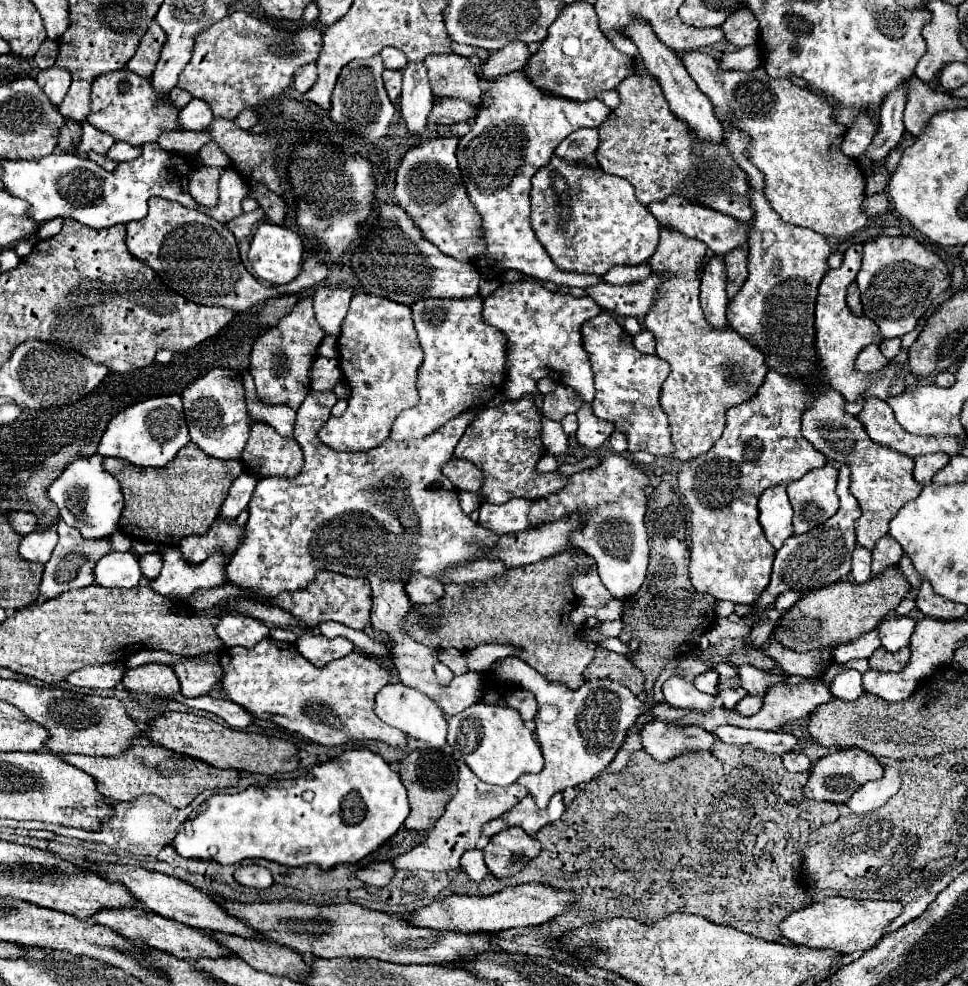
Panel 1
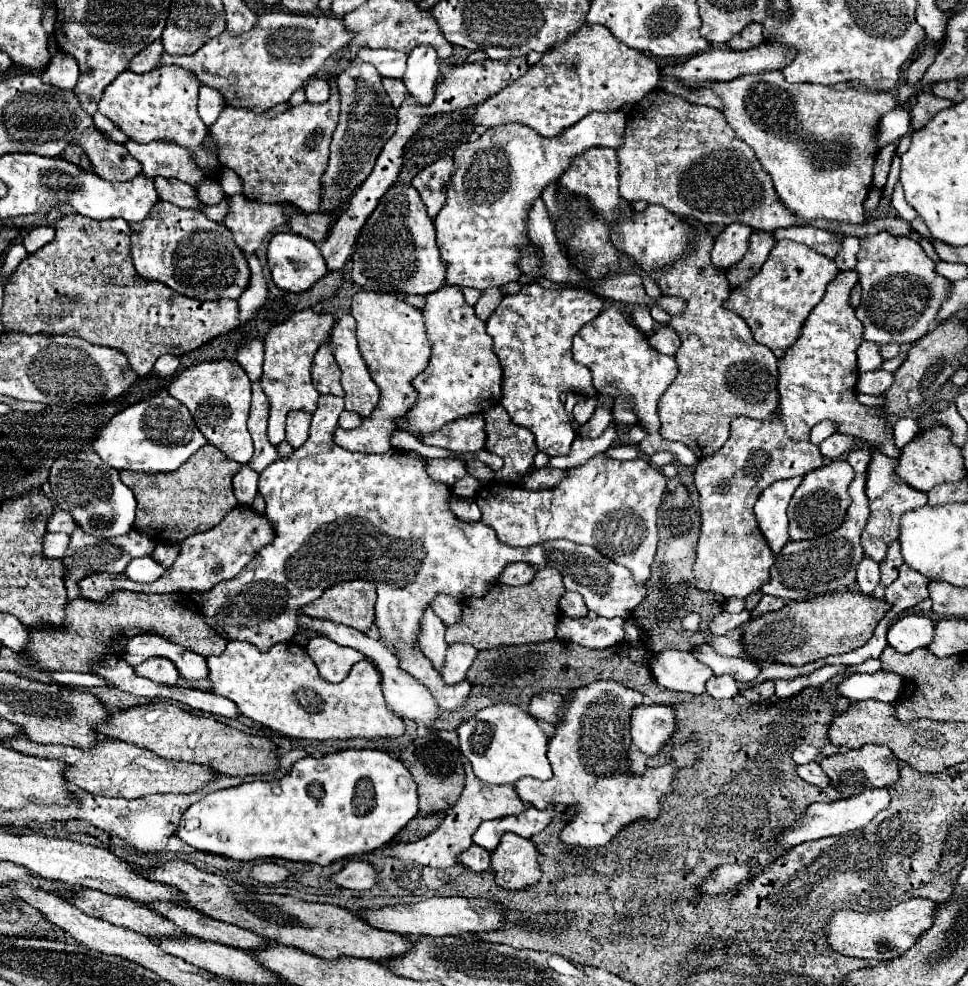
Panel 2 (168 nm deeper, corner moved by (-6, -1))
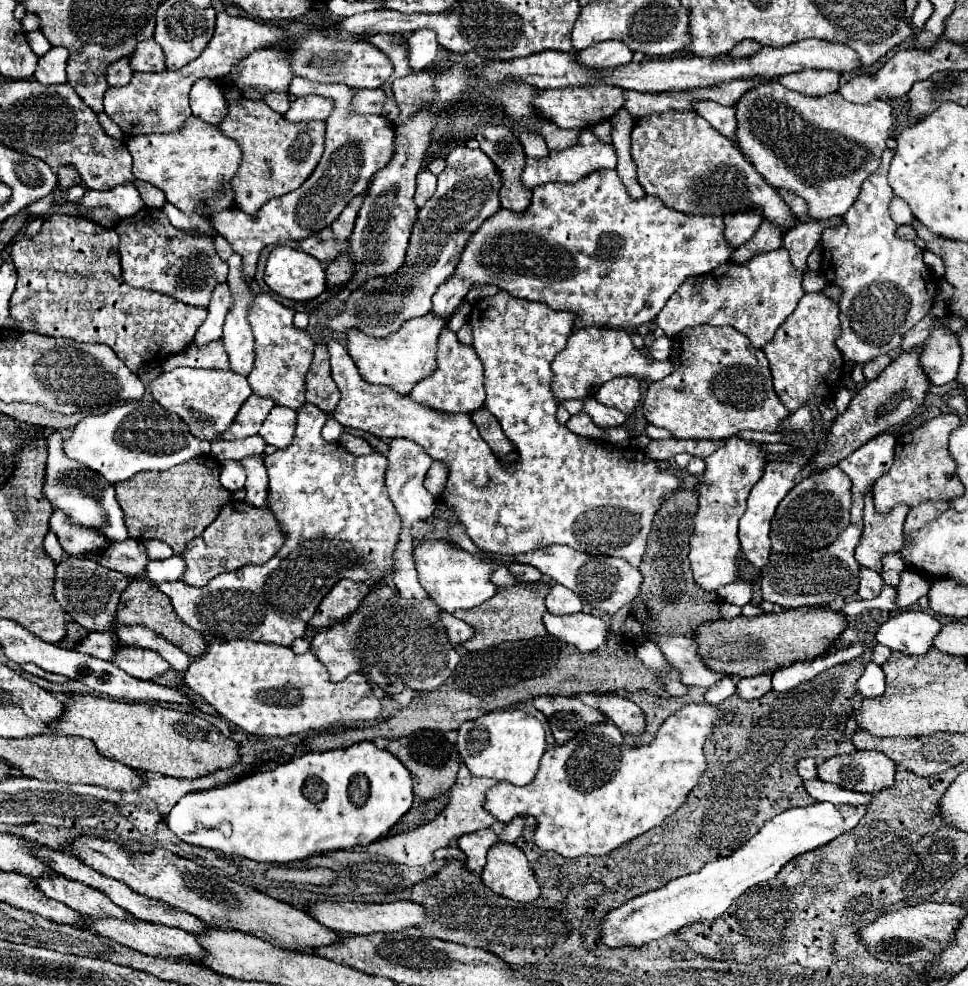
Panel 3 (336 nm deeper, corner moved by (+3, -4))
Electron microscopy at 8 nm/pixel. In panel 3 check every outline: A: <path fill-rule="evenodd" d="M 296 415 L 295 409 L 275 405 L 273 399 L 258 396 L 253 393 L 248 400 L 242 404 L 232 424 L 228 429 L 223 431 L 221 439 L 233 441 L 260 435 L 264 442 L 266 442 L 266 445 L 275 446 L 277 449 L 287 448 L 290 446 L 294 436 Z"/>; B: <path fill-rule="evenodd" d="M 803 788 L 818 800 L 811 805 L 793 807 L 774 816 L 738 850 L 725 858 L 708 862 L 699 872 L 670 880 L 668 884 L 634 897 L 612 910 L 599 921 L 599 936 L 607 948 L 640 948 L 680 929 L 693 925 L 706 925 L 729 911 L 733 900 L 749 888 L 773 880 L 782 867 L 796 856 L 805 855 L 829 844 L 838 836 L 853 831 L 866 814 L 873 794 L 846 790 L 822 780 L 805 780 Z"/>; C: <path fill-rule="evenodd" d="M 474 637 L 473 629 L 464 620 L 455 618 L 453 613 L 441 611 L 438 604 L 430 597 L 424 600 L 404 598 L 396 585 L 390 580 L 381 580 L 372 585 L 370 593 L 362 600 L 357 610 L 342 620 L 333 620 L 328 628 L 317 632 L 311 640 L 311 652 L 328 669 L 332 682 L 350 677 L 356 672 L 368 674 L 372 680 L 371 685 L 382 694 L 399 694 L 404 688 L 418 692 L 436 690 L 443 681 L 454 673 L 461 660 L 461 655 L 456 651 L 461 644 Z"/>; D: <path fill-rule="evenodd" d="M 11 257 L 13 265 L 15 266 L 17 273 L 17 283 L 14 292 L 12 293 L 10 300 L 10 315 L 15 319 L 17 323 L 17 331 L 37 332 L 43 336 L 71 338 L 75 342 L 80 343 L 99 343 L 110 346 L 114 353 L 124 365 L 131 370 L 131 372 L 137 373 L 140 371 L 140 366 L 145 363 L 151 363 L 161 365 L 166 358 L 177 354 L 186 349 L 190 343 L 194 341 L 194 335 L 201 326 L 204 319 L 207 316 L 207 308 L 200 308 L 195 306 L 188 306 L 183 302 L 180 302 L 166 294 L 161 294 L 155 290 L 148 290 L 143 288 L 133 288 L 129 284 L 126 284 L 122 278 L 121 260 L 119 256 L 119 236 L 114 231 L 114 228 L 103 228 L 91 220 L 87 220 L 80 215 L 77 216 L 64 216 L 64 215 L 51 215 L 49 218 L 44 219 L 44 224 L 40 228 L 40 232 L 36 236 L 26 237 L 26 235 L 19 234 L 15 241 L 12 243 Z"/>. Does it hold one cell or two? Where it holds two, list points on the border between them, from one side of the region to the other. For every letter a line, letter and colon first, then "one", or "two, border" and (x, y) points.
A: two, border (274, 404), (262, 421), (257, 431), (258, 434)
B: two, border (818, 802), (829, 801), (834, 804), (861, 804), (865, 807)
C: two, border (441, 611), (440, 624), (445, 629), (450, 643), (455, 648)
D: one

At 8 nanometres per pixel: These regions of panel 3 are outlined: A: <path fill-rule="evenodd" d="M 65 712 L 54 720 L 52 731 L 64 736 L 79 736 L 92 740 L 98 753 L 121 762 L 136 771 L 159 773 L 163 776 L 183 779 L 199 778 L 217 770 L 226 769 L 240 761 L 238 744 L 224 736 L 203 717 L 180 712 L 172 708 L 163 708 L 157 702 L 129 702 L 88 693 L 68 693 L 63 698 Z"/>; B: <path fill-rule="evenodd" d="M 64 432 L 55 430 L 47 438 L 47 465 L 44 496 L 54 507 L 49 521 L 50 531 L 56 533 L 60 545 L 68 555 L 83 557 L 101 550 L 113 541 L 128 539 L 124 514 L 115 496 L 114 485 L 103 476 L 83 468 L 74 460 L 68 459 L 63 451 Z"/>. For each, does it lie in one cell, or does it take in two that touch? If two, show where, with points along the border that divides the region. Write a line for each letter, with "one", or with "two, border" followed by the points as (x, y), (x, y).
A: one
B: two, border (54, 508), (59, 507), (75, 523), (80, 526), (91, 527), (112, 541)

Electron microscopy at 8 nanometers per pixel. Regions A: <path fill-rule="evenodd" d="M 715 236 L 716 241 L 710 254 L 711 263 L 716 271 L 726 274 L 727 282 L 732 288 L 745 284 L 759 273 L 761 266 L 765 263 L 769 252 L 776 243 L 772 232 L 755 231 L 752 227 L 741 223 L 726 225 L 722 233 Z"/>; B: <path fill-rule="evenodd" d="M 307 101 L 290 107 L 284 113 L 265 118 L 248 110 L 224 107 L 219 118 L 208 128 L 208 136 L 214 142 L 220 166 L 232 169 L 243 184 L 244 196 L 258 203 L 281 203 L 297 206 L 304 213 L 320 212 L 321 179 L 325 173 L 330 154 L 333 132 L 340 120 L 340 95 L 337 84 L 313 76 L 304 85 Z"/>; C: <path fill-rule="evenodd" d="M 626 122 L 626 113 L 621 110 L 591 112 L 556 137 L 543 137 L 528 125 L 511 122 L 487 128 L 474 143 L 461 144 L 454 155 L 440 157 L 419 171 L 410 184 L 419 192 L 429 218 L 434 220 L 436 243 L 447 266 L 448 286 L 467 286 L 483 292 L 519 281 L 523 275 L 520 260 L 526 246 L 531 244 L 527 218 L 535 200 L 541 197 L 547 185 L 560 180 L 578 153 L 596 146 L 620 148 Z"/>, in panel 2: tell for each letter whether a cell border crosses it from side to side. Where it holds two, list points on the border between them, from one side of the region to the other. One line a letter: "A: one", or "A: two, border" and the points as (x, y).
A: two, border (753, 229), (749, 235), (744, 254), (726, 273)
B: two, border (331, 82), (329, 84), (329, 94), (325, 100), (320, 103), (307, 101)
C: two, border (452, 156), (453, 172), (447, 183), (446, 202), (434, 219)

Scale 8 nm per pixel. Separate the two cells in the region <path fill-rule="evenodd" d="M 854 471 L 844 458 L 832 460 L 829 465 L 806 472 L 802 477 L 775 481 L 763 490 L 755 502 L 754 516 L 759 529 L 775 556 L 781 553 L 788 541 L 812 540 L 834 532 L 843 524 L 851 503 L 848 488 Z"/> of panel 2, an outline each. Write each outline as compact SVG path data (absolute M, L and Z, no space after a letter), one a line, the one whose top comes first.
M844 458L832 460L829 465L822 465L819 469L806 472L786 509L791 541L819 538L826 533L834 532L843 524L851 503L848 488L853 477L854 471Z
M795 477L775 481L763 490L759 500L755 502L754 516L775 556L779 555L784 545L790 541L786 509L801 480L802 477Z

